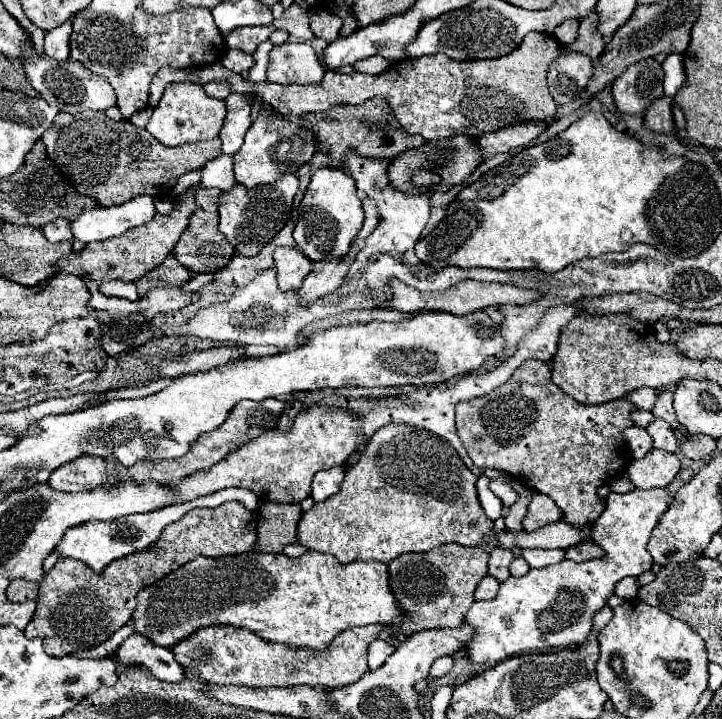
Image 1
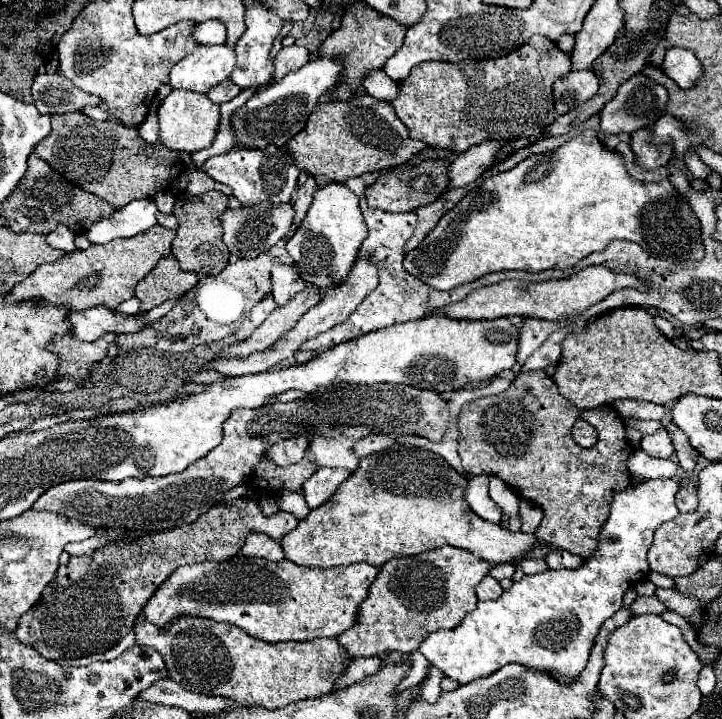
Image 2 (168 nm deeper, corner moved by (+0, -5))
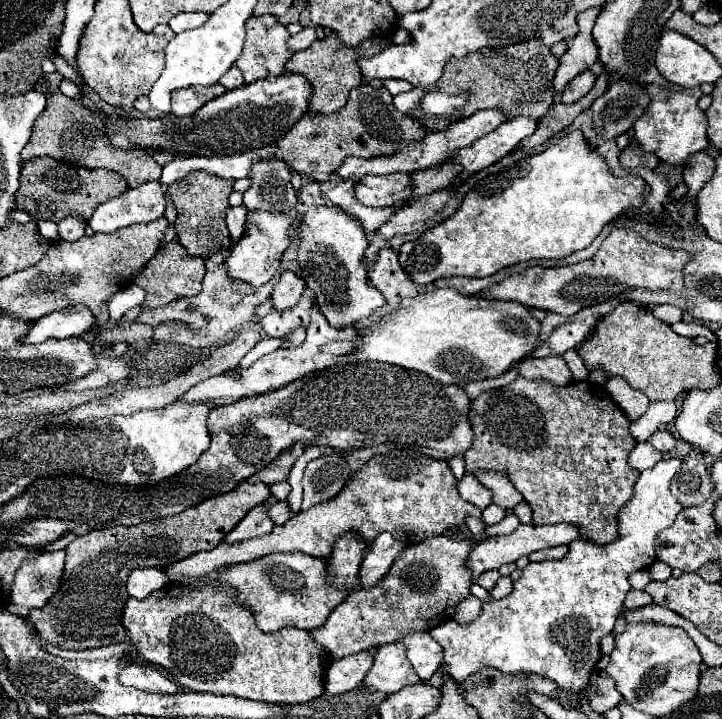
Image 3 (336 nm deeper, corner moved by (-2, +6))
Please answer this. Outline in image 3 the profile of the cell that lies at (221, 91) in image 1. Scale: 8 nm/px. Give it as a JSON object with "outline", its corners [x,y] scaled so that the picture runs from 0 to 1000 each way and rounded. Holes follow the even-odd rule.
{"outline":[[[321,92],[307,108],[305,108],[305,117],[313,122],[313,125],[324,125],[324,122],[332,122],[338,117],[338,108],[335,108],[335,100]]]}

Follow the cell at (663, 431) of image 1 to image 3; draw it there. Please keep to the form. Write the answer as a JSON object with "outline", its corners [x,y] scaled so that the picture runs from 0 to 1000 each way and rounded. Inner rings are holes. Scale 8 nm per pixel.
{"outline":[[[917,598],[917,601],[903,604],[903,606],[898,609],[898,615],[900,615],[909,626],[914,626],[914,629],[928,629],[928,626],[934,623],[934,618],[936,618],[934,606],[931,606],[925,598]]]}

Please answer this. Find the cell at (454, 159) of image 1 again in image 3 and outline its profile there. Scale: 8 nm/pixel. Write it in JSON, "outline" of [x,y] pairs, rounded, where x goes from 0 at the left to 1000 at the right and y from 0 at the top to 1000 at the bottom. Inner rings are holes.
{"outline":[[[568,242],[504,245],[493,253],[493,278],[504,287],[548,287],[568,278]]]}

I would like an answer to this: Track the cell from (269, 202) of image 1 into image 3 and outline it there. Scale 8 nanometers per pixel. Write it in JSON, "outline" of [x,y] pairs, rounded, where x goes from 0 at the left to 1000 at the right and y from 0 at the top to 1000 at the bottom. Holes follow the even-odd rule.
{"outline":[[[327,287],[327,289],[316,289],[313,292],[313,314],[319,320],[319,334],[327,337],[335,331],[335,323],[341,323],[341,300],[343,300],[343,289],[338,287]]]}

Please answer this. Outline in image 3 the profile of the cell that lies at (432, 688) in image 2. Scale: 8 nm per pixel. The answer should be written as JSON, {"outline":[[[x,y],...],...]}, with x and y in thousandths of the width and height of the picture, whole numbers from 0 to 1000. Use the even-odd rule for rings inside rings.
{"outline":[[[576,879],[560,885],[560,898],[565,904],[565,918],[571,921],[576,937],[584,946],[596,946],[598,937],[612,924],[612,898],[596,887],[593,879]]]}

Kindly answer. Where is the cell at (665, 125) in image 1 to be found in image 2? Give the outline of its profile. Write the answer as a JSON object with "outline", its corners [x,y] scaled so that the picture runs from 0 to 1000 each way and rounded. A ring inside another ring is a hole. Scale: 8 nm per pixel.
{"outline":[[[878,182],[875,185],[875,213],[881,218],[881,229],[889,235],[909,235],[925,229],[931,221],[931,204],[898,204],[898,182]]]}

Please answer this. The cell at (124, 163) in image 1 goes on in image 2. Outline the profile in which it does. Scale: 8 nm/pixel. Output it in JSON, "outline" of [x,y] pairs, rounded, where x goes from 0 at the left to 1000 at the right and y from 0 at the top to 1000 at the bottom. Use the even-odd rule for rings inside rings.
{"outline":[[[102,154],[72,160],[72,182],[47,204],[47,213],[94,252],[105,255],[116,266],[144,274],[155,288],[166,291],[186,277],[213,274],[219,266],[230,266],[238,243],[249,243],[255,238],[249,213],[235,210],[227,202],[216,202],[216,213],[208,218],[199,210],[202,202],[208,199],[197,196],[188,179],[169,174],[161,166],[139,171],[111,154]]]}

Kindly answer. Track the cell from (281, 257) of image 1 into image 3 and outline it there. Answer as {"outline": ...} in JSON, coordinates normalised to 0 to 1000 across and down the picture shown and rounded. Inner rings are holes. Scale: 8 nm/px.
{"outline":[[[404,376],[391,378],[391,384],[388,384],[388,389],[382,392],[380,406],[377,406],[380,428],[385,428],[385,431],[404,428],[404,426],[416,417],[421,401],[424,401],[421,389],[418,389],[416,384],[410,384]]]}

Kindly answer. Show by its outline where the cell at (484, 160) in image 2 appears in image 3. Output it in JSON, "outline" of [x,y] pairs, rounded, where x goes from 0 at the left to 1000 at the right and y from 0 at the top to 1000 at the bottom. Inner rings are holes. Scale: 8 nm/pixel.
{"outline":[[[607,228],[601,234],[573,239],[571,242],[571,250],[573,250],[571,273],[587,273],[601,264],[620,261],[620,256],[629,253],[632,245],[637,242],[640,242],[640,234],[634,234],[634,228]]]}

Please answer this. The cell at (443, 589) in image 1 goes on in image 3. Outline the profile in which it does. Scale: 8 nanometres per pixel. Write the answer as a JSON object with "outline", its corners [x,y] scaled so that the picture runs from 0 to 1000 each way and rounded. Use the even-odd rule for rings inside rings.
{"outline":[[[612,743],[562,759],[562,768],[546,779],[540,796],[518,812],[518,818],[485,823],[482,832],[463,846],[449,871],[432,876],[435,890],[454,901],[463,915],[476,915],[510,901],[551,893],[551,885],[587,879],[629,860],[629,846],[651,829],[654,798],[645,790],[645,779],[657,757],[662,757],[659,748],[634,751]]]}

